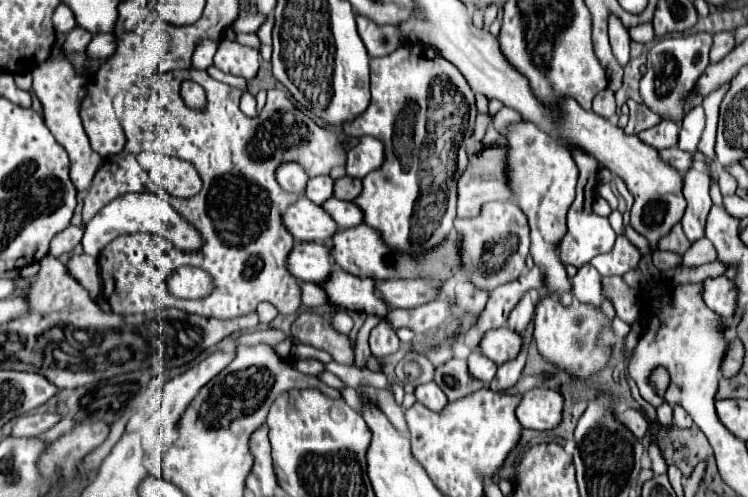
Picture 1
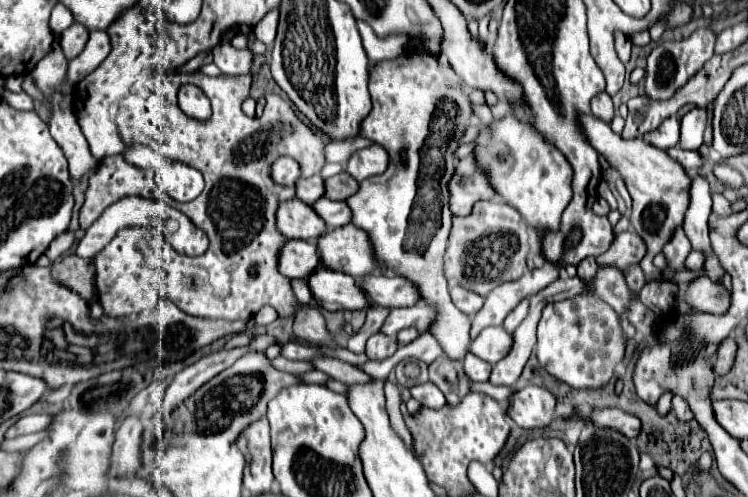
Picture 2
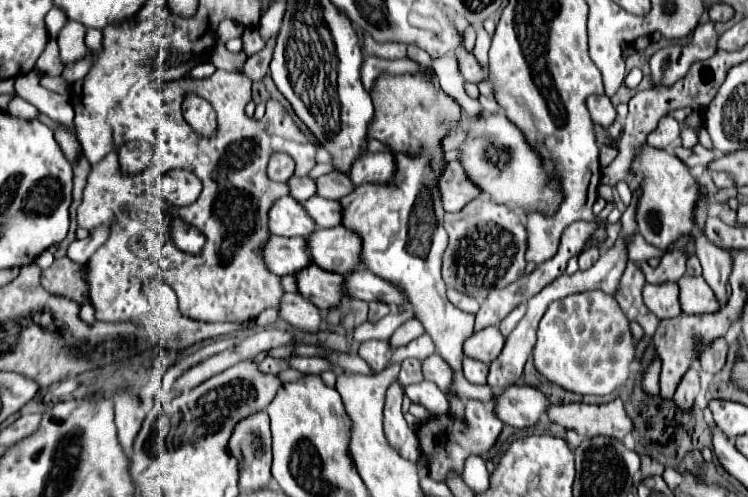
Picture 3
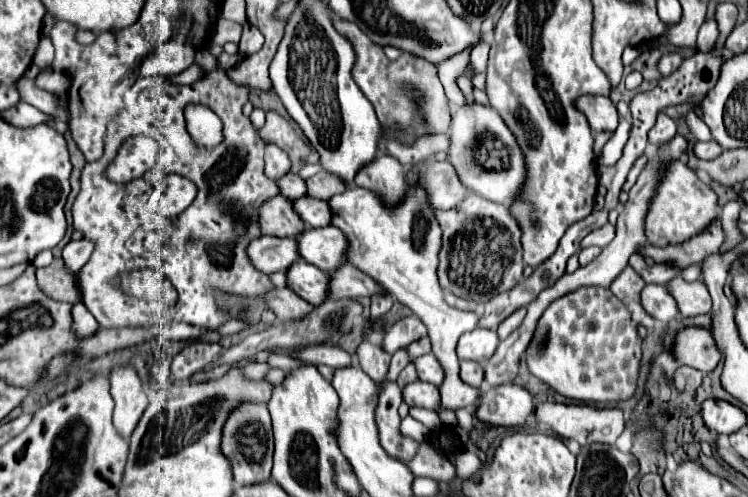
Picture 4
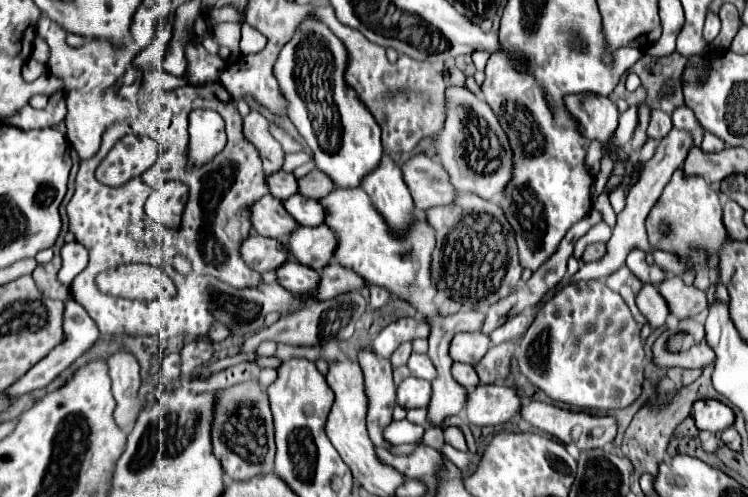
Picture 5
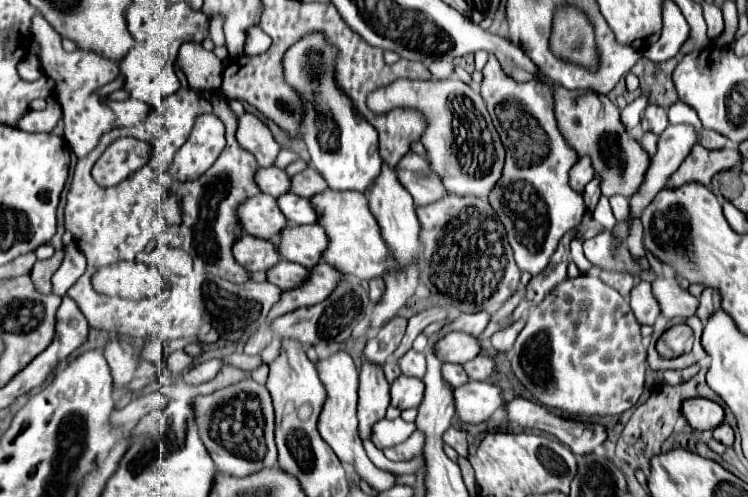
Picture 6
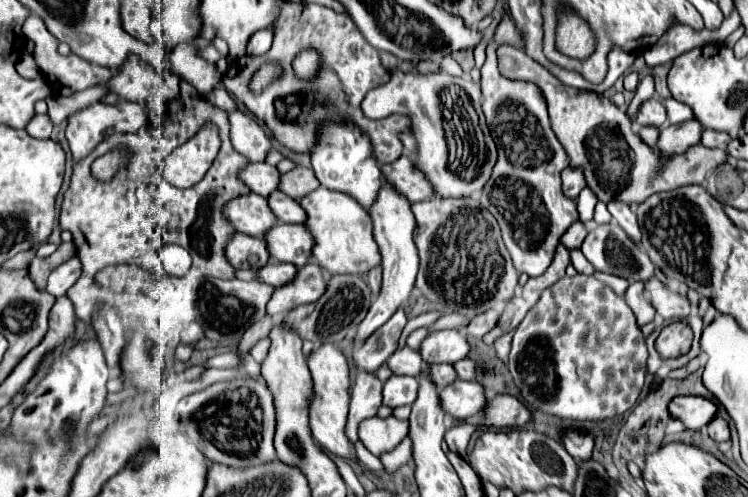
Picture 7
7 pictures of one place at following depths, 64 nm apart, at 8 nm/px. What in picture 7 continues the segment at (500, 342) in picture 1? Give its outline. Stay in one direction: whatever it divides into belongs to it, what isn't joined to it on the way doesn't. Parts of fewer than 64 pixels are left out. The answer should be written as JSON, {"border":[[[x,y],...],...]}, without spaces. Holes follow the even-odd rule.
{"border":[[[440,330],[426,336],[422,342],[420,354],[424,362],[448,362],[454,364],[456,360],[464,360],[470,352],[470,344],[466,334],[460,330]]]}

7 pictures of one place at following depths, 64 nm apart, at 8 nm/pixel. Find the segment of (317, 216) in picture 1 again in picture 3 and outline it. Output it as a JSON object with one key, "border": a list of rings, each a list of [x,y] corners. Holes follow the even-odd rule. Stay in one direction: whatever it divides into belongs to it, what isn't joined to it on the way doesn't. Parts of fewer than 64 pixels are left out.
{"border":[[[284,196],[276,200],[276,204],[270,210],[270,232],[276,236],[302,236],[308,238],[316,230],[316,224],[312,224],[312,218],[308,212],[304,212],[304,206],[292,196]]]}

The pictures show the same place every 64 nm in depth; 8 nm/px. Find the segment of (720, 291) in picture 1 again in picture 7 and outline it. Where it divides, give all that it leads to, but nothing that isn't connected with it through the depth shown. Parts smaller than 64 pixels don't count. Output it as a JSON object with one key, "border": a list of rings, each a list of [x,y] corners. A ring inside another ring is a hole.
{"border":[[[650,278],[646,282],[646,294],[650,294],[650,302],[656,312],[666,320],[684,320],[690,314],[690,300],[678,292],[670,292],[666,284],[658,278]]]}

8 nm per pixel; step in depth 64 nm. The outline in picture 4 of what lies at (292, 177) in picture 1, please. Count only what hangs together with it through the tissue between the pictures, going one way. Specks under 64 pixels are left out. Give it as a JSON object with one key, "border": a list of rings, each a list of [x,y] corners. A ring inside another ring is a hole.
{"border":[[[274,144],[266,146],[264,160],[266,160],[266,176],[270,180],[280,180],[280,176],[288,174],[290,168],[292,168],[292,162],[288,160],[288,154]]]}

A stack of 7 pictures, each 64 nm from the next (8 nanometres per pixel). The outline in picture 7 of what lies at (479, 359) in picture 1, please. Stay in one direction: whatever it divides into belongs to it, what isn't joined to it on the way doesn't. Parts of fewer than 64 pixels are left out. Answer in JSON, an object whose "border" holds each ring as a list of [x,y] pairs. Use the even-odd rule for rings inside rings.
{"border":[[[432,364],[432,380],[442,388],[444,384],[452,384],[452,380],[458,380],[458,376],[452,364]]]}

